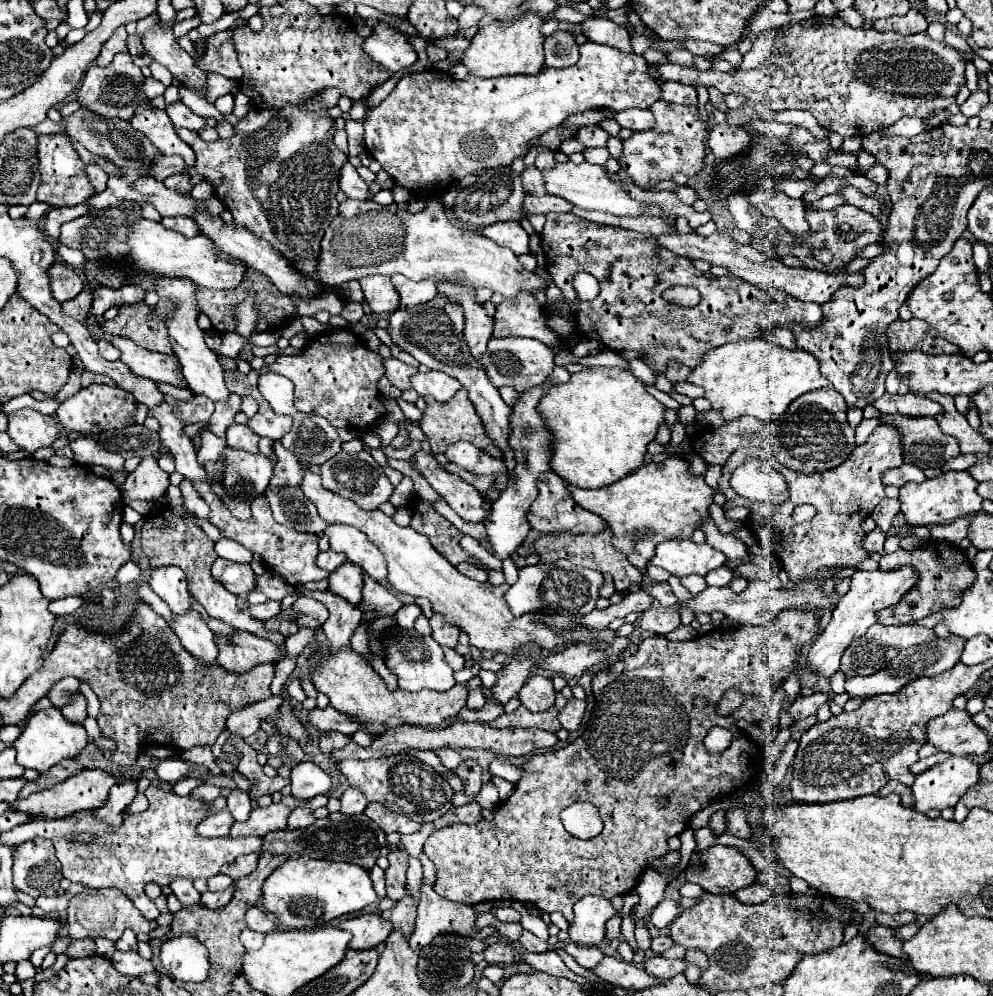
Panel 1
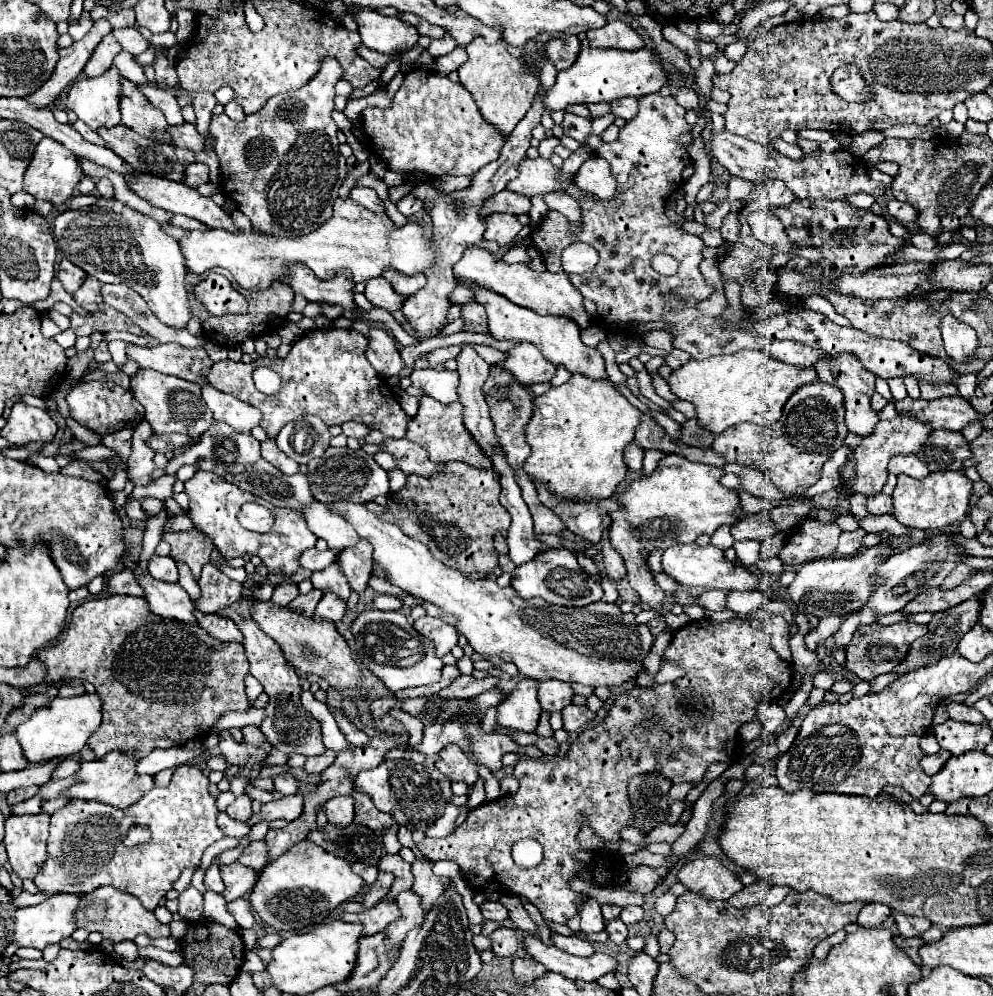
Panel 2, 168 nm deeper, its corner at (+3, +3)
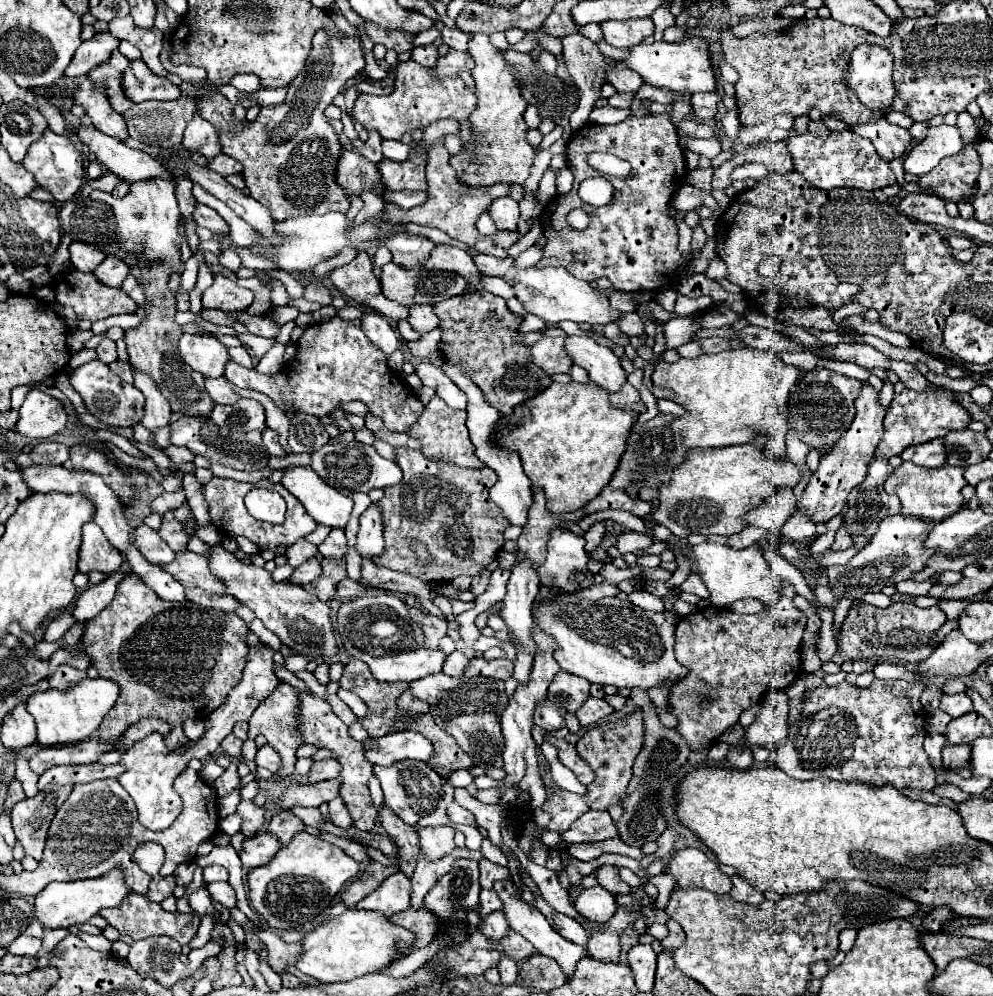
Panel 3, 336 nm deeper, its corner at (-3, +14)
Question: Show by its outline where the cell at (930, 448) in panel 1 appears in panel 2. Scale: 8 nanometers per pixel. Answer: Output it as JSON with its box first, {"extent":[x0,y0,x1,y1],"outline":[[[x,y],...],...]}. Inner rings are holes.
{"extent":[919,430,971,470],"outline":[[[933,430],[929,436],[929,446],[919,452],[919,458],[927,462],[929,470],[963,470],[963,462],[969,460],[971,448],[961,432]]]}

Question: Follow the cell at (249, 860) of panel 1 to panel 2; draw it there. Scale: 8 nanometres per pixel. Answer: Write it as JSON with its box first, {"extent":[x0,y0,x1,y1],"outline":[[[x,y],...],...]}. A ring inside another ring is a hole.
{"extent":[239,840,269,872],"outline":[[[265,840],[251,842],[251,844],[245,848],[245,852],[241,854],[239,862],[255,868],[257,872],[259,872],[261,868],[265,868],[267,862],[269,862],[269,854],[267,854],[267,844],[265,844]]]}

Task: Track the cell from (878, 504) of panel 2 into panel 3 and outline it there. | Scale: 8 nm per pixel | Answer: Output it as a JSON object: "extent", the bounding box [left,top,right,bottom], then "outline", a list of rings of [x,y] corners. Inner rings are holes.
{"extent":[845,457,901,549],"outline":[[[873,457],[873,461],[869,463],[867,469],[867,477],[861,485],[857,485],[851,493],[849,493],[849,511],[845,513],[845,529],[853,535],[853,541],[857,545],[857,549],[863,549],[863,545],[867,545],[871,541],[871,535],[875,535],[877,525],[881,519],[889,517],[889,515],[897,515],[901,511],[901,505],[897,501],[897,497],[885,493],[885,477],[889,477],[889,473],[893,471],[893,467],[889,465],[889,461],[885,457]]]}

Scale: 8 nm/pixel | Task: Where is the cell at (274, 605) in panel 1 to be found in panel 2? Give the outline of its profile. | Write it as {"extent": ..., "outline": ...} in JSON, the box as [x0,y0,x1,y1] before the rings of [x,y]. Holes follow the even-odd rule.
{"extent":[273,584,299,606],"outline":[[[279,584],[275,586],[275,592],[273,592],[273,604],[279,604],[279,606],[287,606],[289,602],[293,602],[299,594],[299,588],[297,584]]]}

